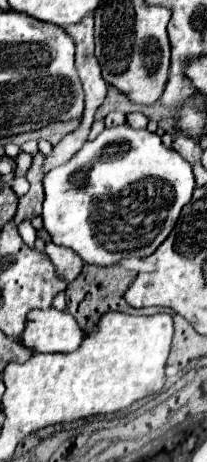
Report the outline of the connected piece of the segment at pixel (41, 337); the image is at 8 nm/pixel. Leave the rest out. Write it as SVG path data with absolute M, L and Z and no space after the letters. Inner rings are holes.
M31 310L21 336L23 346L35 352L75 352L83 342L83 330L69 312Z

